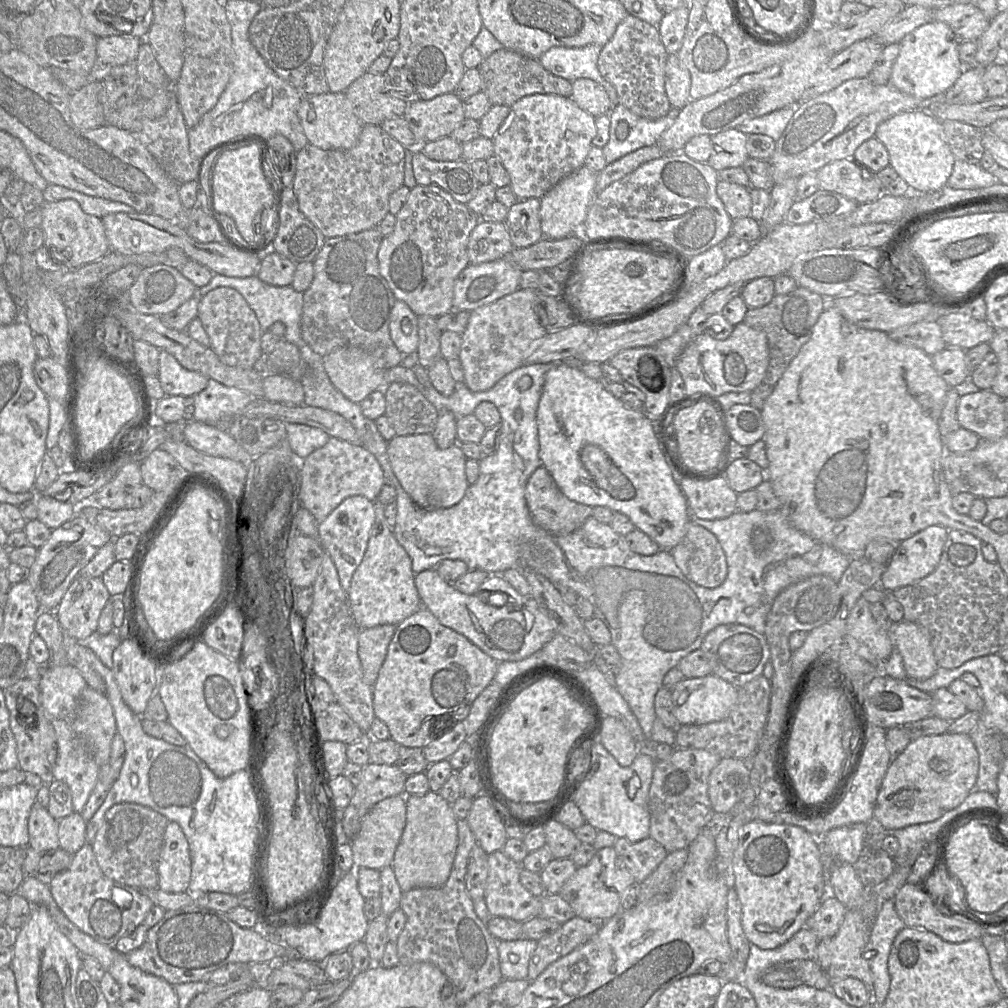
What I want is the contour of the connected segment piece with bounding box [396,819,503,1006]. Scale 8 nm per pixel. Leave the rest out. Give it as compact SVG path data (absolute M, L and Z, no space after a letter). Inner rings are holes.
M465 819L457 820L458 846L451 873L446 883L438 888L414 888L402 892L400 908L406 915L405 926L400 933L396 945L399 964L410 965L417 962L430 962L437 966L454 987L454 994L459 1006L466 1004L473 996L491 990L502 979L499 967L498 941L476 914L473 900L468 895L465 885L468 858L477 844L475 837Z

